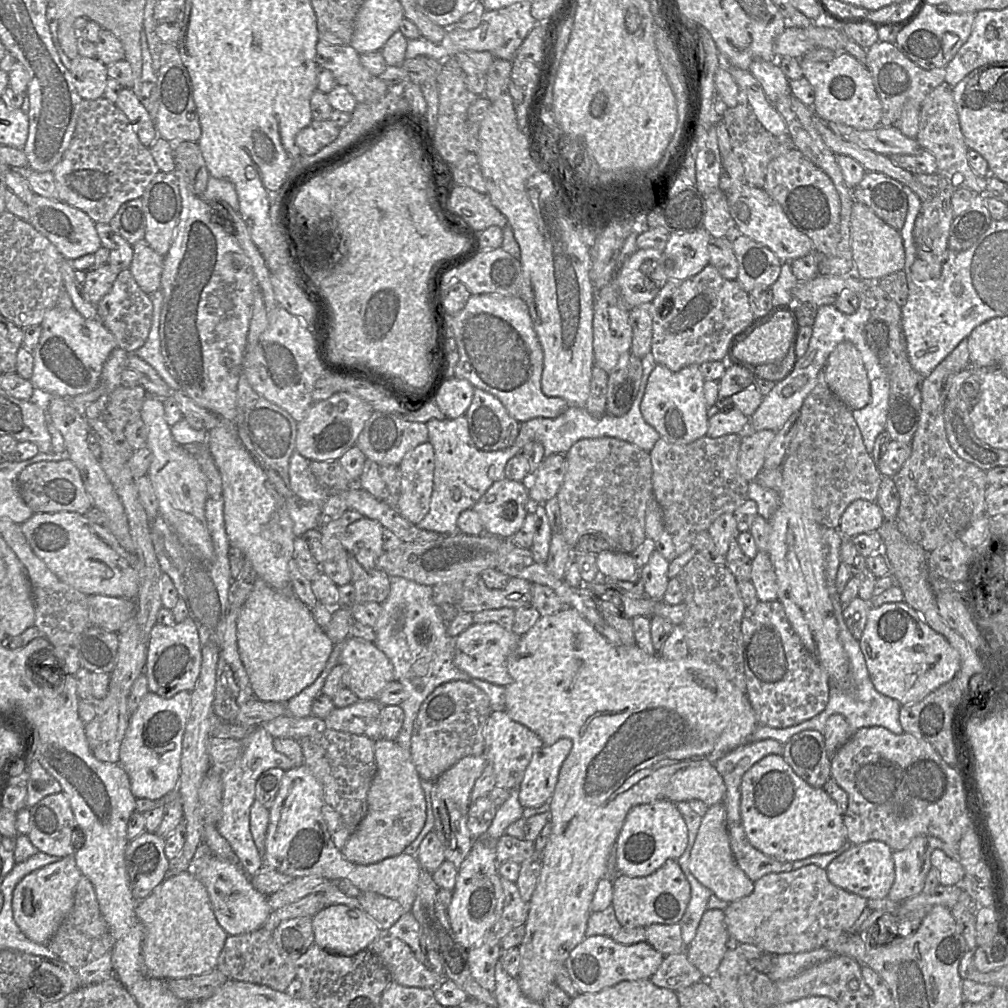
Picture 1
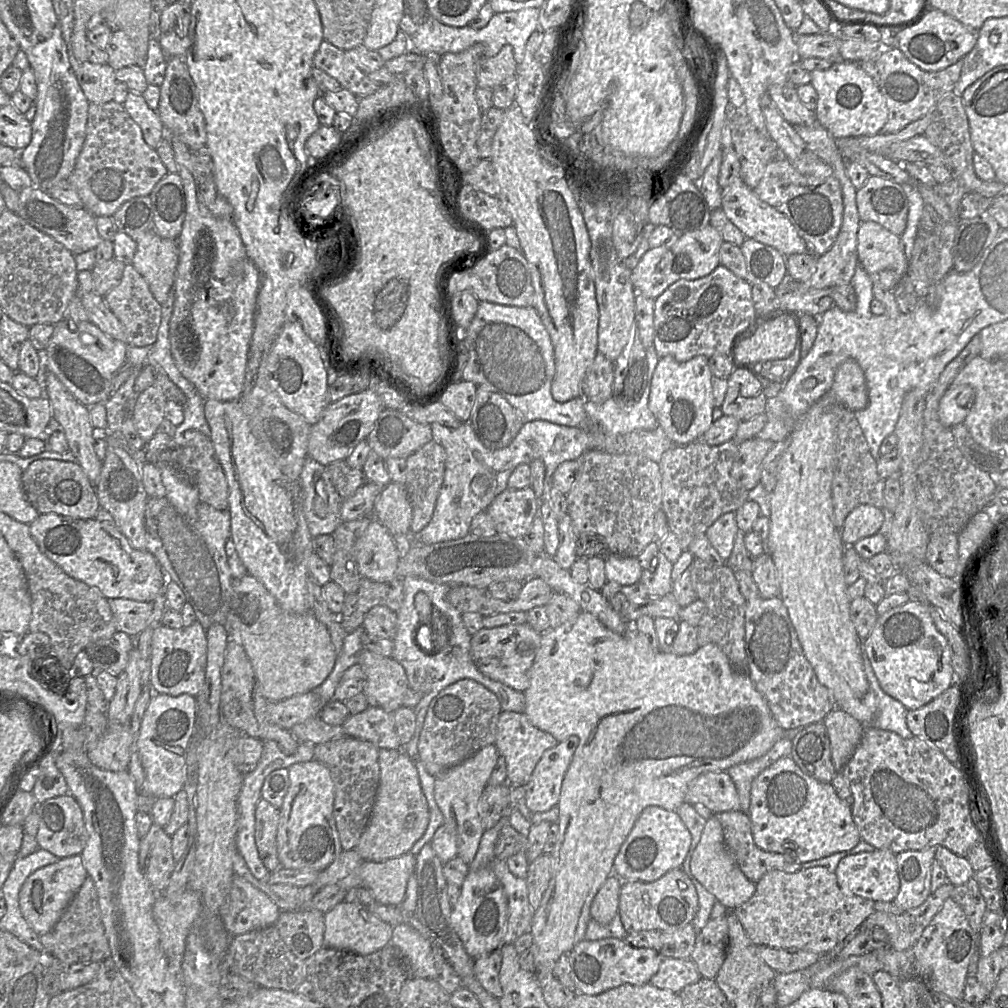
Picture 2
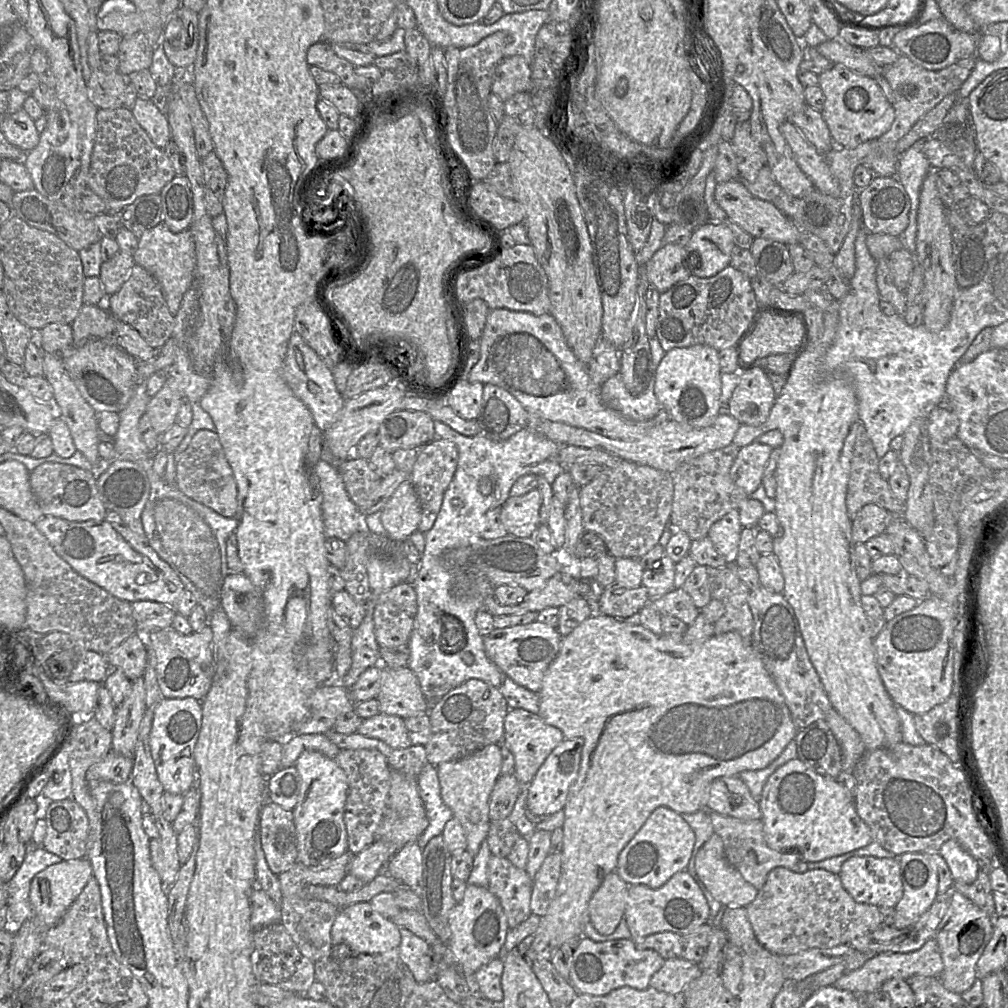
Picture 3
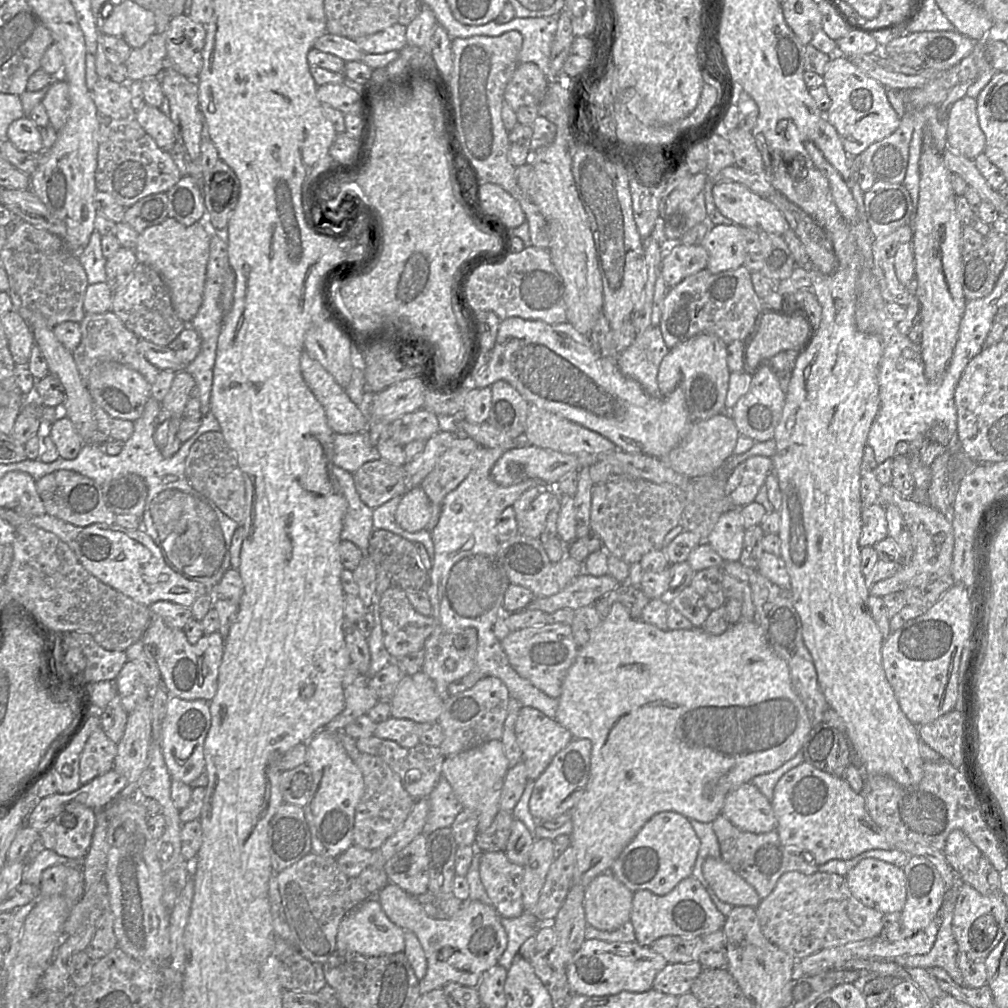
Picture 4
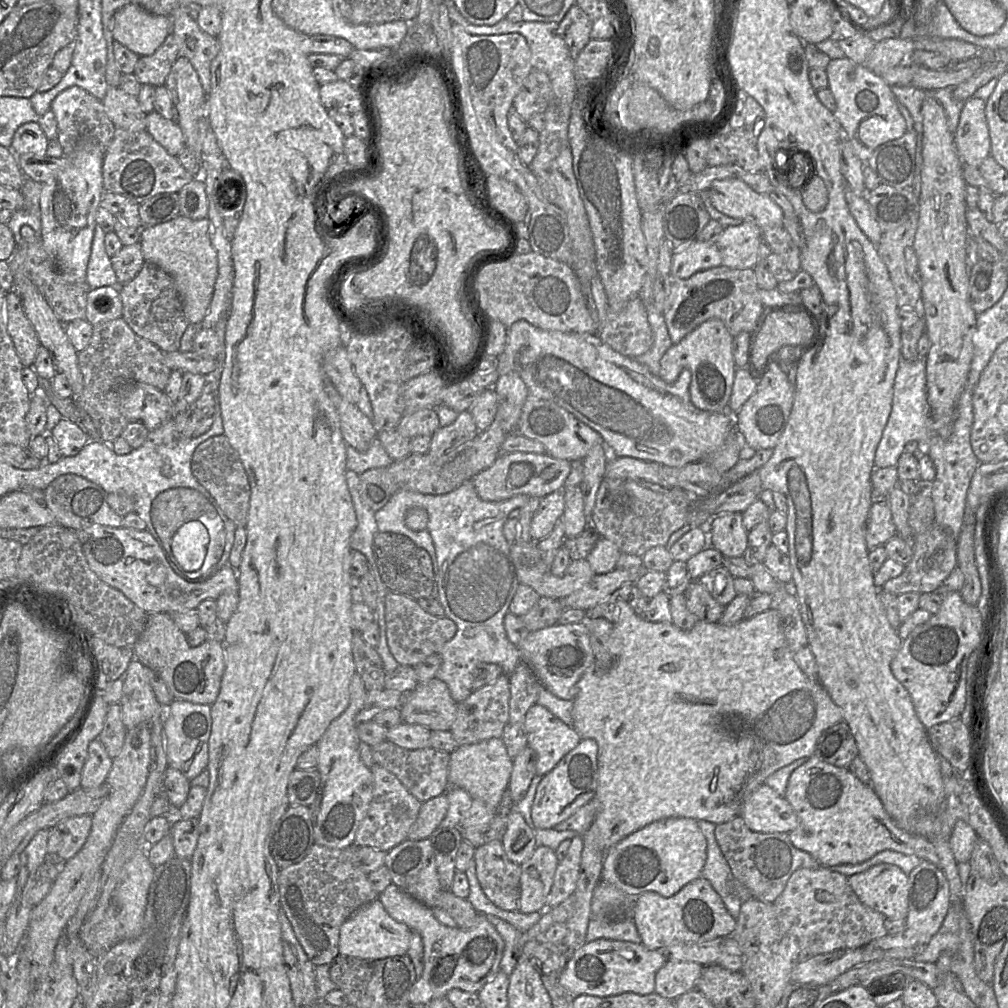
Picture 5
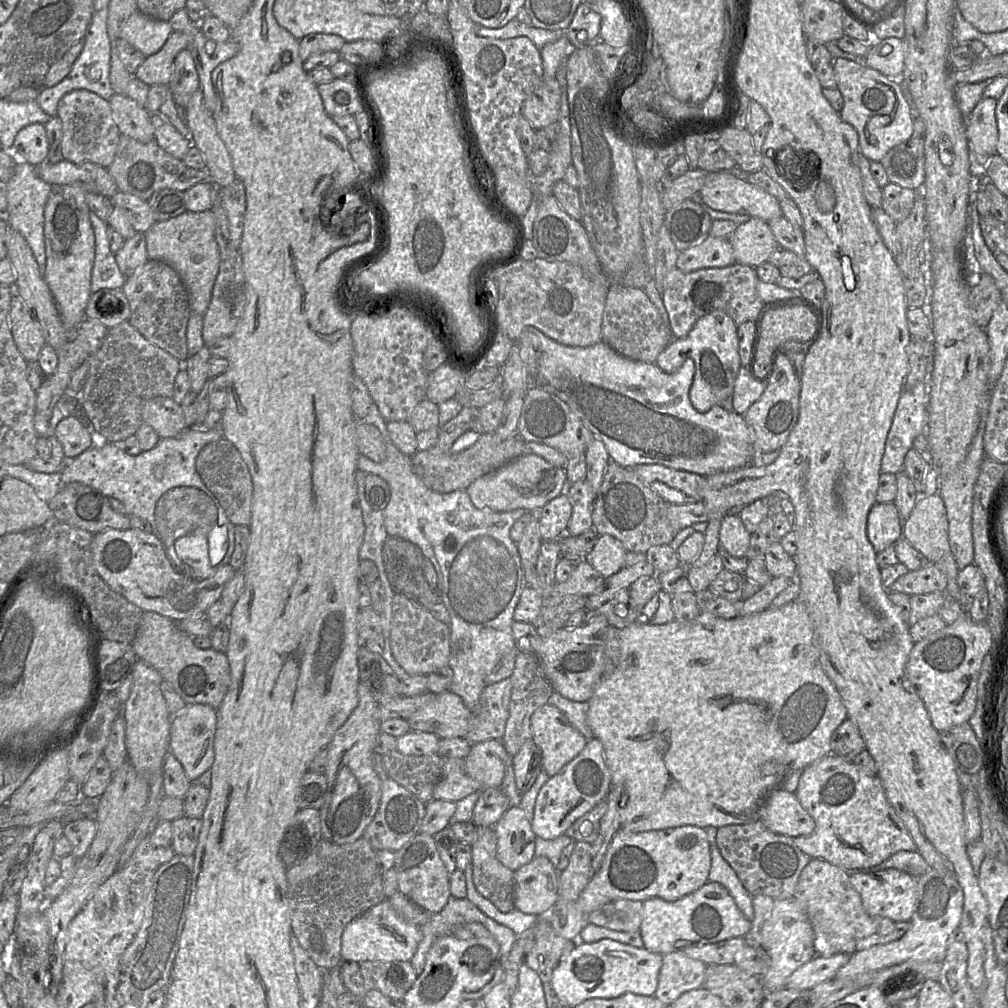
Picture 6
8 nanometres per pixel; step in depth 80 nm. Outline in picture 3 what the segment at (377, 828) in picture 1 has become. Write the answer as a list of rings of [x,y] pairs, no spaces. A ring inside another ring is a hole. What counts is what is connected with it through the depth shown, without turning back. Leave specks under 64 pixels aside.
[[[391,769],[389,797],[390,807],[387,808],[387,815],[377,830],[377,839],[390,842],[400,850],[408,842],[417,841],[429,822],[416,780],[409,779],[401,772]]]

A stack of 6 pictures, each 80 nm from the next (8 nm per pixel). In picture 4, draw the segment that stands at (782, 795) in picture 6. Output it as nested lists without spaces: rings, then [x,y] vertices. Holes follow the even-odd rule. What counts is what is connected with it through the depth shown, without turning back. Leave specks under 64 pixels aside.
[[[751,783],[742,784],[726,797],[721,814],[739,829],[754,834],[772,832],[777,827],[771,801]]]

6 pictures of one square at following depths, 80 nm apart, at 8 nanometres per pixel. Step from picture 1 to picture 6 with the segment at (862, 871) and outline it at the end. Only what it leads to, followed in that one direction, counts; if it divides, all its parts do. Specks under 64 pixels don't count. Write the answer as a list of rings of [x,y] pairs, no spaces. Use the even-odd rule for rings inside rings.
[[[886,868],[875,872],[852,872],[849,881],[869,915],[888,918],[893,922],[910,921],[916,901],[915,877],[895,868]]]

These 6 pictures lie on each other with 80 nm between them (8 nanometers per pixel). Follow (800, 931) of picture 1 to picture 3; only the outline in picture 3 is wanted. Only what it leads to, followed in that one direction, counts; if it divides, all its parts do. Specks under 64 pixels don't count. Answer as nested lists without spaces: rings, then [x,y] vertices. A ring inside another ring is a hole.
[[[778,867],[769,872],[766,882],[752,903],[746,906],[747,916],[758,942],[775,955],[793,955],[819,948],[849,945],[851,941],[872,933],[881,925],[876,906],[855,901],[842,886],[839,875],[823,869],[795,873]]]

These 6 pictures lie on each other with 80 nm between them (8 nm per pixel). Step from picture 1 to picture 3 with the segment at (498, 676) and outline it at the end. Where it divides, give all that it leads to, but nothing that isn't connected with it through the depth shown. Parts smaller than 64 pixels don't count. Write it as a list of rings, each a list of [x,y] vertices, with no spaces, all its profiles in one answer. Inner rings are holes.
[[[535,621],[526,625],[494,628],[482,638],[488,658],[514,682],[537,693],[542,687],[545,671],[559,652],[562,636],[556,628]]]

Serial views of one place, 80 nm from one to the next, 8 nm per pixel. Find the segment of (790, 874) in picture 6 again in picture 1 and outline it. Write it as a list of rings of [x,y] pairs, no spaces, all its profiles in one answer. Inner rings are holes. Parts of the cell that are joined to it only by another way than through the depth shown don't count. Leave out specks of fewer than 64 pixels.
[[[742,821],[728,824],[727,832],[735,860],[747,877],[755,882],[769,873],[790,872],[792,863],[762,853],[749,842]]]

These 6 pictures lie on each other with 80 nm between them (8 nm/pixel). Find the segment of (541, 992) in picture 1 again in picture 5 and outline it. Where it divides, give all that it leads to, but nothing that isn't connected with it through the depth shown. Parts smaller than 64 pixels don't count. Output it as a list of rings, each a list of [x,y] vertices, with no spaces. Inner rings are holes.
[[[618,601],[618,602],[617,602],[617,603],[616,603],[616,605],[615,605],[615,610],[614,610],[614,616],[615,616],[615,623],[612,623],[612,624],[613,624],[613,629],[612,629],[612,632],[611,632],[611,634],[610,634],[610,636],[609,636],[609,638],[608,638],[608,639],[607,639],[607,641],[606,641],[606,642],[605,642],[605,646],[606,646],[606,649],[607,649],[607,651],[608,651],[608,653],[609,653],[609,654],[610,654],[610,656],[611,656],[611,657],[612,657],[612,667],[611,667],[611,668],[610,668],[610,670],[609,670],[609,671],[607,671],[607,672],[605,672],[605,673],[600,673],[600,672],[598,672],[598,671],[597,671],[597,667],[596,667],[596,665],[595,665],[595,661],[594,661],[594,655],[593,655],[593,663],[592,663],[592,665],[591,665],[591,666],[590,666],[590,667],[589,667],[589,668],[588,668],[588,669],[587,669],[587,670],[586,670],[586,671],[585,671],[585,673],[584,673],[584,674],[583,674],[583,675],[582,675],[582,677],[581,677],[581,678],[580,678],[580,680],[579,680],[579,681],[578,681],[578,684],[577,684],[577,693],[576,693],[576,696],[575,696],[575,698],[574,698],[574,699],[573,699],[573,700],[572,700],[572,702],[573,702],[573,708],[572,708],[572,728],[574,728],[574,729],[575,729],[575,731],[576,731],[576,732],[577,732],[577,733],[578,733],[578,735],[579,735],[579,736],[580,736],[580,737],[581,737],[581,739],[585,739],[585,738],[586,738],[586,739],[589,739],[589,738],[590,738],[590,739],[594,739],[594,740],[595,740],[595,741],[596,741],[596,742],[597,742],[597,745],[598,745],[598,754],[597,754],[597,766],[598,766],[598,780],[597,780],[597,788],[596,788],[596,794],[595,794],[595,798],[596,798],[596,799],[597,799],[597,800],[598,800],[598,801],[599,801],[599,809],[598,809],[598,812],[597,812],[597,814],[596,814],[596,817],[595,817],[595,819],[594,819],[594,821],[593,821],[593,823],[592,823],[592,825],[591,825],[591,826],[590,826],[590,828],[589,828],[589,829],[588,829],[588,830],[587,830],[587,831],[586,831],[586,832],[585,832],[585,833],[584,833],[584,834],[583,834],[583,835],[582,835],[582,839],[583,839],[583,841],[584,841],[584,845],[586,845],[586,844],[594,844],[594,846],[595,846],[595,848],[599,848],[599,849],[600,849],[600,850],[601,850],[601,851],[602,851],[602,852],[603,852],[603,853],[604,853],[604,854],[605,854],[605,855],[606,855],[606,854],[607,854],[607,852],[608,852],[608,851],[609,851],[609,849],[610,849],[610,848],[611,848],[611,847],[613,847],[613,846],[614,846],[614,845],[615,845],[615,844],[617,844],[617,843],[618,843],[618,842],[619,842],[619,841],[621,841],[621,840],[623,840],[623,839],[624,839],[624,838],[626,838],[626,837],[627,837],[627,836],[629,836],[629,835],[630,835],[630,834],[632,834],[632,833],[634,833],[634,832],[636,832],[636,831],[638,831],[638,830],[640,830],[640,829],[642,829],[642,828],[643,828],[643,827],[645,827],[645,826],[646,826],[646,825],[648,825],[648,824],[650,824],[650,823],[652,823],[652,822],[655,822],[655,821],[658,821],[658,820],[661,820],[661,819],[665,819],[665,818],[670,818],[670,817],[681,817],[681,818],[690,818],[690,819],[694,819],[694,820],[696,820],[696,821],[699,821],[699,820],[703,820],[703,821],[708,821],[708,822],[712,822],[712,823],[714,823],[714,824],[717,824],[717,825],[718,825],[718,824],[722,824],[722,823],[726,823],[726,822],[728,822],[728,821],[730,821],[730,820],[732,820],[732,819],[734,819],[734,818],[736,818],[736,817],[739,817],[739,816],[740,816],[740,812],[741,812],[741,808],[742,808],[742,806],[743,806],[743,804],[744,804],[744,803],[745,803],[745,801],[746,801],[746,800],[747,800],[747,798],[748,798],[748,797],[749,797],[749,796],[750,796],[750,795],[751,795],[751,794],[752,794],[752,793],[753,793],[753,792],[754,792],[754,791],[755,791],[755,790],[756,790],[756,789],[757,789],[757,788],[758,788],[758,787],[759,787],[759,786],[760,786],[760,785],[762,785],[762,784],[765,784],[765,783],[764,783],[764,782],[765,782],[765,780],[766,780],[766,779],[767,779],[767,778],[768,778],[768,777],[769,777],[769,776],[770,776],[770,775],[771,775],[771,774],[773,774],[773,773],[774,773],[774,772],[776,772],[776,771],[777,771],[777,770],[779,770],[779,769],[781,769],[781,768],[783,768],[783,767],[785,767],[785,766],[788,766],[788,765],[790,765],[790,764],[791,764],[791,763],[793,763],[793,762],[794,762],[794,761],[796,761],[796,760],[798,760],[798,759],[801,759],[801,758],[804,758],[804,757],[805,757],[805,758],[810,758],[810,757],[812,757],[812,756],[813,756],[813,755],[814,755],[814,752],[815,752],[815,750],[816,750],[816,746],[817,746],[817,742],[818,742],[818,740],[819,740],[819,738],[820,738],[820,736],[821,736],[821,735],[822,735],[822,733],[823,733],[823,732],[824,732],[824,731],[825,731],[825,730],[827,730],[827,729],[828,729],[828,728],[830,728],[830,727],[832,727],[832,726],[834,726],[834,725],[836,725],[836,724],[837,724],[837,723],[839,723],[839,722],[842,722],[842,721],[843,721],[843,720],[844,720],[844,715],[843,715],[843,711],[842,711],[842,709],[841,709],[841,708],[840,708],[840,707],[839,707],[839,706],[838,706],[838,705],[836,705],[836,704],[835,704],[835,702],[834,702],[834,701],[833,701],[833,700],[832,700],[832,698],[831,698],[831,696],[830,696],[830,695],[829,695],[829,693],[828,693],[828,692],[827,692],[827,690],[826,690],[826,689],[825,689],[825,688],[824,688],[824,686],[823,686],[823,685],[822,685],[822,684],[821,684],[821,683],[820,683],[820,682],[819,682],[819,681],[813,681],[813,680],[811,680],[811,679],[810,679],[810,678],[808,678],[808,677],[807,677],[807,676],[806,676],[806,675],[805,675],[805,673],[804,673],[804,672],[803,672],[803,671],[802,671],[802,670],[801,670],[801,669],[800,669],[800,668],[799,668],[799,666],[798,666],[798,665],[797,665],[797,663],[796,663],[796,662],[795,662],[795,660],[794,660],[794,657],[793,657],[793,654],[792,654],[792,652],[791,652],[791,650],[790,650],[790,648],[789,648],[789,645],[788,645],[788,642],[787,642],[787,640],[786,640],[786,638],[785,638],[785,636],[784,636],[784,634],[783,634],[783,632],[782,632],[782,630],[781,630],[781,628],[780,628],[780,615],[779,615],[779,613],[778,613],[778,611],[777,611],[777,610],[773,610],[773,609],[769,609],[769,610],[767,610],[767,611],[765,611],[765,612],[761,612],[761,613],[758,613],[758,614],[756,614],[756,615],[754,615],[754,616],[752,616],[752,617],[750,617],[750,618],[745,618],[745,619],[742,619],[742,620],[741,620],[741,621],[739,621],[739,622],[737,622],[737,623],[735,623],[735,624],[734,624],[734,625],[723,625],[723,624],[720,624],[720,623],[718,623],[718,622],[715,622],[715,623],[709,623],[709,622],[705,622],[705,621],[701,621],[701,620],[699,620],[699,621],[698,621],[698,622],[697,622],[697,623],[696,623],[696,625],[695,625],[695,626],[694,626],[694,627],[692,627],[692,628],[691,628],[691,629],[689,629],[689,630],[682,630],[682,629],[680,629],[680,628],[678,628],[678,627],[676,627],[676,626],[675,626],[675,625],[674,625],[674,624],[673,624],[673,623],[672,623],[672,622],[671,622],[671,623],[665,623],[665,622],[650,622],[650,621],[648,621],[648,620],[646,620],[646,619],[645,619],[645,618],[644,618],[644,617],[643,617],[643,616],[638,616],[638,615],[636,615],[636,614],[635,614],[635,612],[634,612],[634,610],[633,610],[633,609],[632,609],[632,608],[631,608],[631,607],[630,607],[630,606],[629,606],[629,605],[628,605],[628,604],[627,604],[627,603],[626,603],[626,602],[624,602],[624,601]]]

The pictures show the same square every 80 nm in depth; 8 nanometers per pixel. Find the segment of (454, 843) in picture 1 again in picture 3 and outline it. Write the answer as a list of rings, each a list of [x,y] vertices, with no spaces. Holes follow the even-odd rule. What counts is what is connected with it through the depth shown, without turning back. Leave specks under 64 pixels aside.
[[[490,744],[467,756],[437,766],[438,779],[443,802],[453,812],[466,835],[466,850],[474,858],[481,843],[486,839],[489,827],[489,800],[491,792],[501,776],[502,755],[500,744]]]

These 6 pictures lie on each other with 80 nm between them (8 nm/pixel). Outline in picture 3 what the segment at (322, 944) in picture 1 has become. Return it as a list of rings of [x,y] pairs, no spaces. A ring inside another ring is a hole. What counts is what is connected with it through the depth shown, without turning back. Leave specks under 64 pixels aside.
[[[357,902],[339,910],[331,928],[332,945],[344,944],[353,952],[381,954],[398,948],[401,942],[399,927],[375,911],[369,902]]]

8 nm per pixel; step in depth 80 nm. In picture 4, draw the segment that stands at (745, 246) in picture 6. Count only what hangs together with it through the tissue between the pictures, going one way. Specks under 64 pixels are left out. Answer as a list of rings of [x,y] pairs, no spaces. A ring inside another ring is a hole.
[[[714,225],[701,245],[708,252],[707,269],[717,274],[741,266],[747,256],[740,225]]]

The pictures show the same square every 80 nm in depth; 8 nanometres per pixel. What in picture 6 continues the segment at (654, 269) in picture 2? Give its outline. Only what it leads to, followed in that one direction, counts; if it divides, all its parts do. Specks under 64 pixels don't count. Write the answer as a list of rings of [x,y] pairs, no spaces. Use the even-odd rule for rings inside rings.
[[[708,235],[701,243],[679,251],[676,267],[690,273],[704,268],[723,268],[735,262],[730,241]]]

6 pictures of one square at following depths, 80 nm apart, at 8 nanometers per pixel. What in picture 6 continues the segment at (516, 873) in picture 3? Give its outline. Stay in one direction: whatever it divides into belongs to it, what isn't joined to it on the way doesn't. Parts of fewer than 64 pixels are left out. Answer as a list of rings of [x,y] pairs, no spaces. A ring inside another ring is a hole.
[[[478,826],[478,839],[472,845],[473,881],[477,891],[501,912],[514,907],[514,871],[505,867],[497,858],[497,836],[492,827]]]

